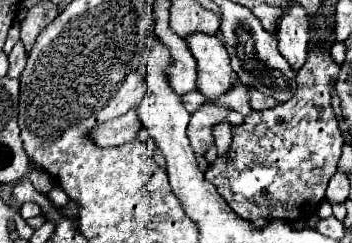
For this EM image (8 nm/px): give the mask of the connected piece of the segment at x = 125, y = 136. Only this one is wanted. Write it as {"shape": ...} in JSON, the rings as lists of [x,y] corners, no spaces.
{"shape":[[[131,110],[125,116],[119,116],[115,120],[109,120],[97,126],[95,132],[91,132],[91,136],[93,136],[93,142],[101,146],[123,146],[137,140],[137,134],[141,128],[143,124],[137,116],[137,110]]]}

